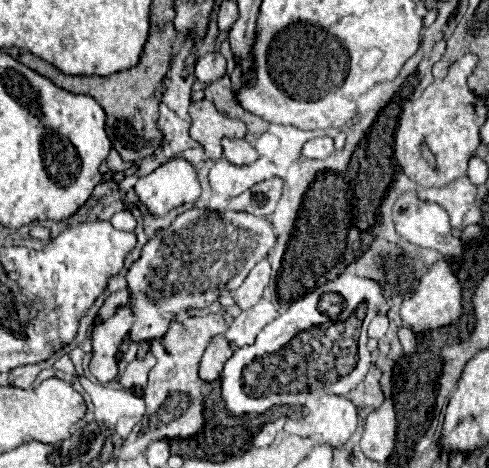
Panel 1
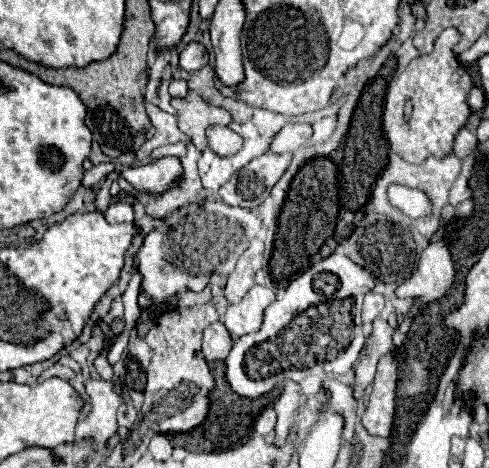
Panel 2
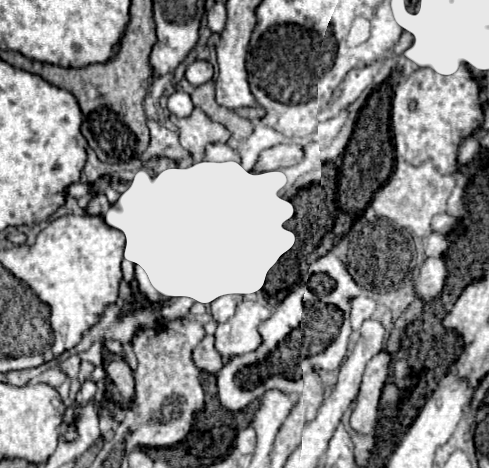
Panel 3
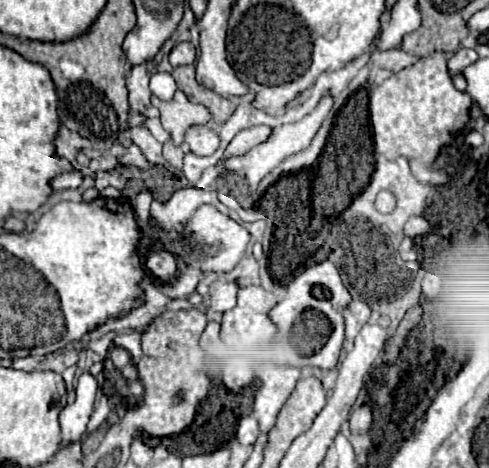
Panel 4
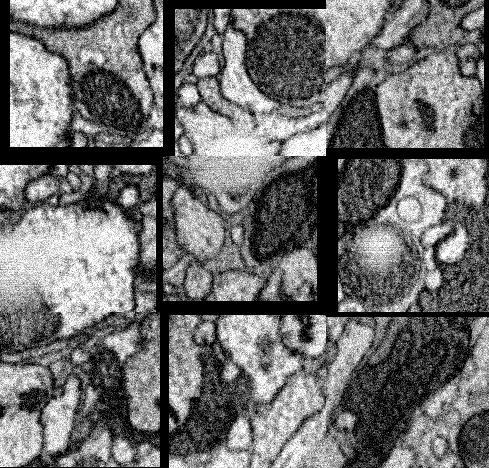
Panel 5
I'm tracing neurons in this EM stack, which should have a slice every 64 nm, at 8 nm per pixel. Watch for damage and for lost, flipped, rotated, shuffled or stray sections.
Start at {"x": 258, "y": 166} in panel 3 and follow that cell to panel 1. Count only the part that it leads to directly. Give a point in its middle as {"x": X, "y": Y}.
{"x": 318, "y": 148}

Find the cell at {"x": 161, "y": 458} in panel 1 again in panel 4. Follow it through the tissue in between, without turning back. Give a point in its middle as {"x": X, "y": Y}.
{"x": 139, "y": 452}

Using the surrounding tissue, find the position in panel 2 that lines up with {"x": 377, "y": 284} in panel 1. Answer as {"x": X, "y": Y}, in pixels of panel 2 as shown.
{"x": 371, "y": 263}

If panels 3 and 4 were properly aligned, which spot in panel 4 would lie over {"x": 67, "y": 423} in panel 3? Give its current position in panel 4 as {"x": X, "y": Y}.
{"x": 69, "y": 410}

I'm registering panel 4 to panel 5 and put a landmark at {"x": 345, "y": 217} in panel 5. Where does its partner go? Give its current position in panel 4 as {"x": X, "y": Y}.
{"x": 322, "y": 211}

